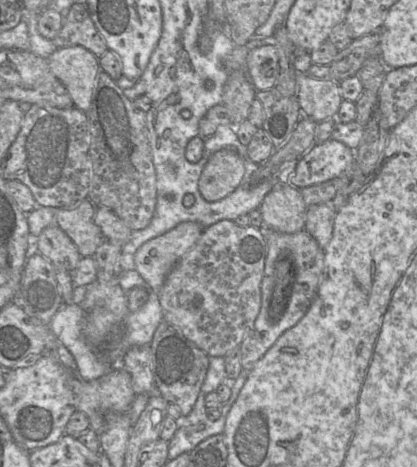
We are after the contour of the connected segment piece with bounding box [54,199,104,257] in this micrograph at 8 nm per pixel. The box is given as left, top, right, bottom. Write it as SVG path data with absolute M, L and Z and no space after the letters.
M89 199L59 208L54 223L71 239L81 257L93 257L104 237L94 221L96 207Z

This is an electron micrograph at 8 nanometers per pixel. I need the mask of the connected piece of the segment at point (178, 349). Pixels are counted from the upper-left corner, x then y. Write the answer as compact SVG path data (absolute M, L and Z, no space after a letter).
M162 321L155 330L150 348L154 382L158 394L167 402L176 404L182 416L189 415L205 380L209 356L166 321Z

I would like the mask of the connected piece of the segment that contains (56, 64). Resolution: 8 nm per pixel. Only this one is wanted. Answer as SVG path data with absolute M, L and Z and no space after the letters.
M81 46L57 48L48 58L54 76L65 86L76 108L87 112L100 72L99 58Z

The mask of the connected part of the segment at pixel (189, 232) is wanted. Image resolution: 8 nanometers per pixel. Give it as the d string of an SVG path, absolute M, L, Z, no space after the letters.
M185 221L145 242L135 253L135 270L155 292L159 292L170 270L196 243L204 229L194 221Z

